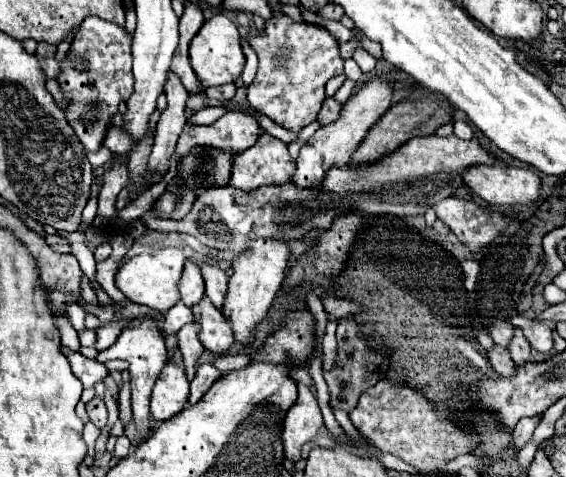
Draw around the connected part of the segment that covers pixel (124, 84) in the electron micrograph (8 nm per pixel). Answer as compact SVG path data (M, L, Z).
M87 16L83 24L79 26L79 32L75 34L71 48L67 56L61 62L55 58L39 58L41 68L47 78L57 80L59 72L59 84L63 92L67 94L69 110L65 110L67 120L79 140L83 142L87 152L95 152L101 148L101 142L105 138L105 132L109 126L121 126L122 115L117 112L117 106L125 102L133 94L133 72L131 72L131 36L125 28L115 26L113 22L107 22L99 16Z

